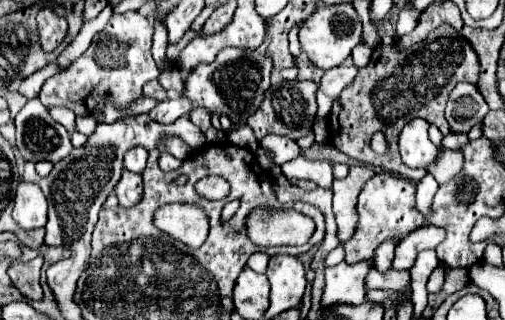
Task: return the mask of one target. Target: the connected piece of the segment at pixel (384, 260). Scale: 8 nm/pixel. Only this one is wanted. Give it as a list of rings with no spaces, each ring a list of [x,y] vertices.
[[[385,242],[385,246],[379,246],[377,248],[377,254],[375,254],[375,268],[379,272],[385,272],[385,270],[391,270],[391,262],[393,262],[393,248],[395,248],[397,242]]]

